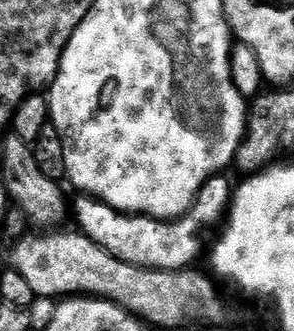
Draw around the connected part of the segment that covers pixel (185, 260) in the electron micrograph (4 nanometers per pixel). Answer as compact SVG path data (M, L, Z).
M214 175L205 182L201 192L197 194L197 200L184 215L176 219L158 219L153 215L130 215L128 212L106 205L100 199L85 199L77 205L77 221L80 232L93 238L97 245L102 245L108 253L115 253L122 261L131 261L134 265L144 265L155 269L172 269L174 267L189 267L194 264L197 252L201 249L201 232L205 225L215 220L217 212L228 206L235 188L234 182L229 182L225 175Z

